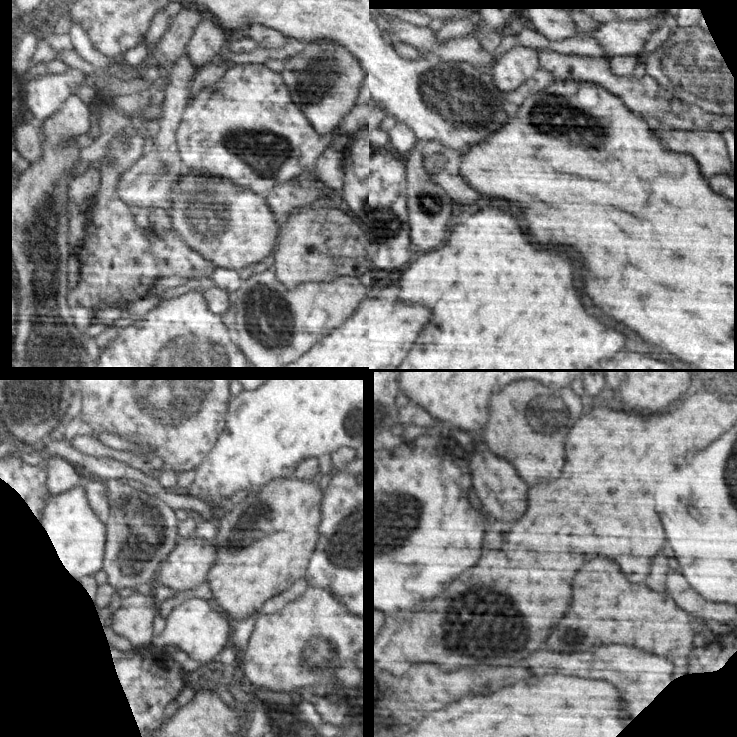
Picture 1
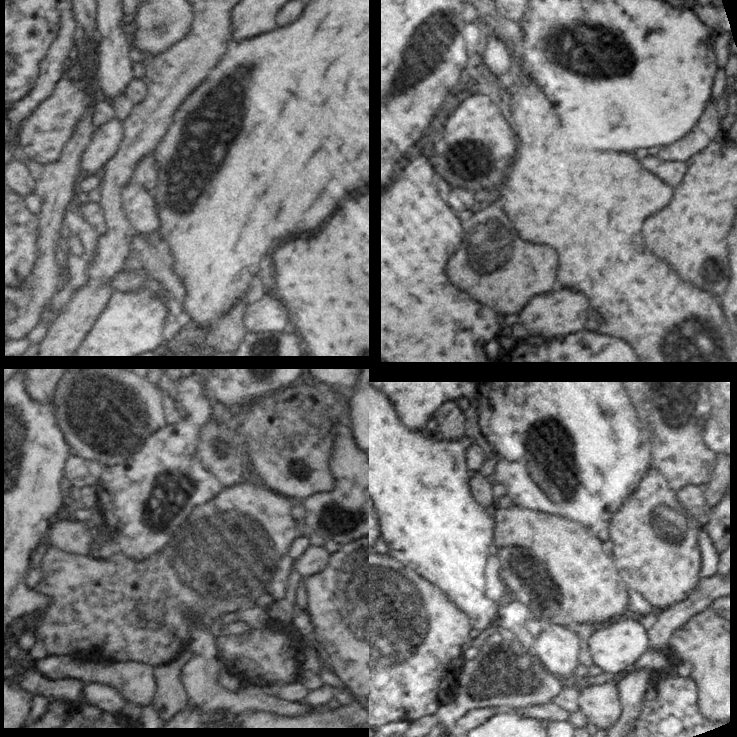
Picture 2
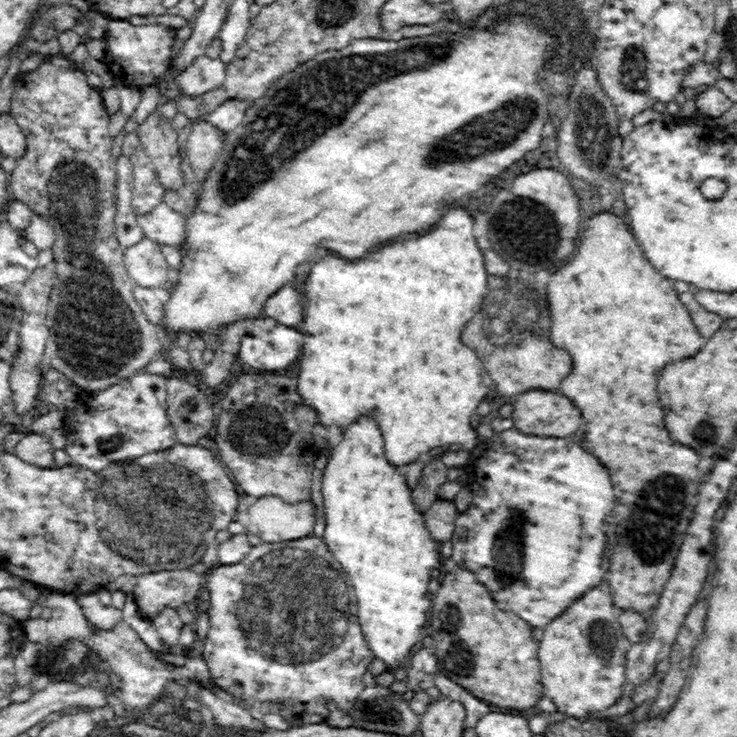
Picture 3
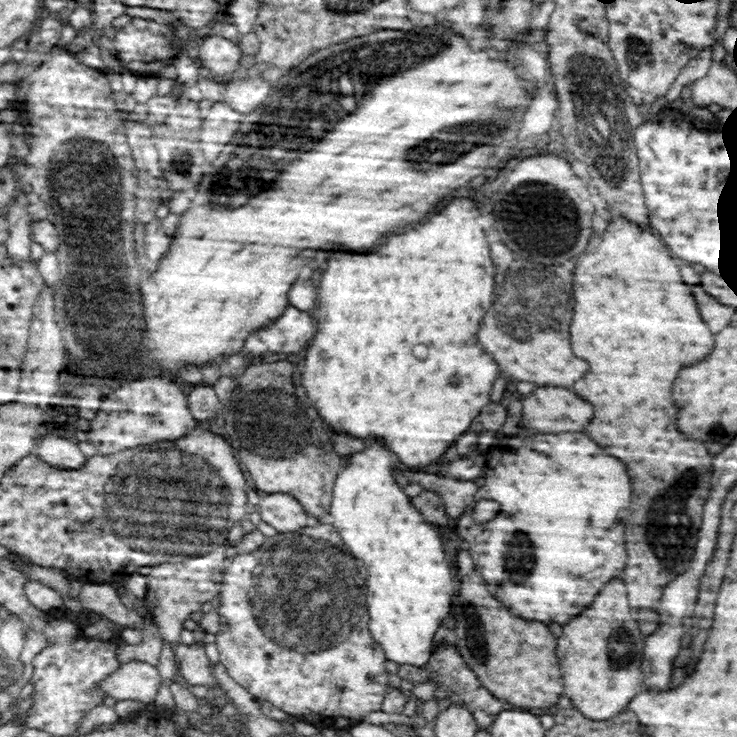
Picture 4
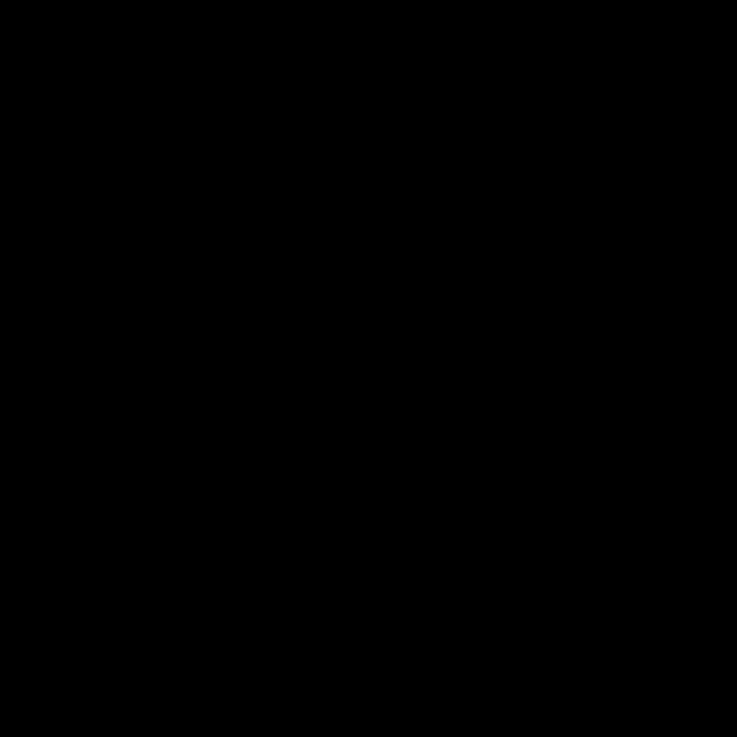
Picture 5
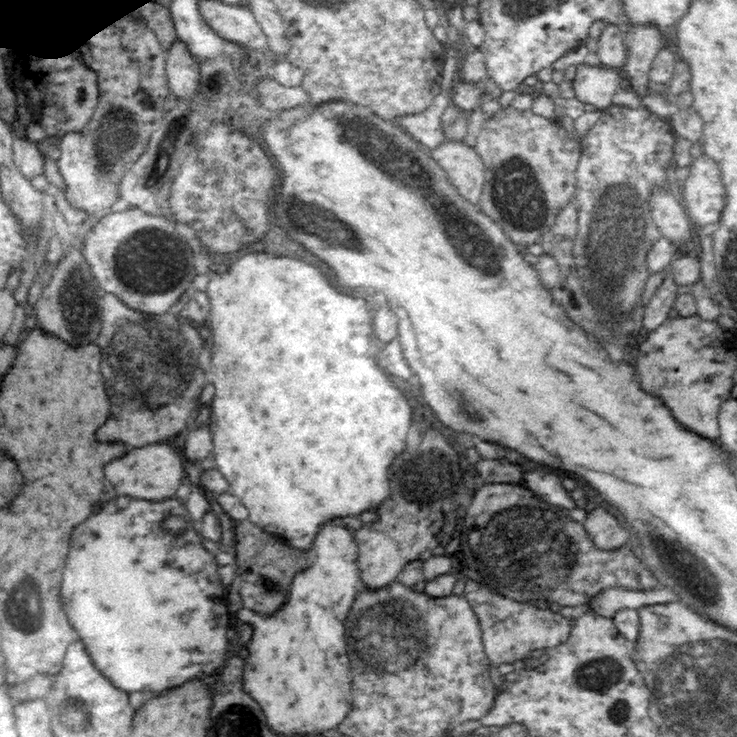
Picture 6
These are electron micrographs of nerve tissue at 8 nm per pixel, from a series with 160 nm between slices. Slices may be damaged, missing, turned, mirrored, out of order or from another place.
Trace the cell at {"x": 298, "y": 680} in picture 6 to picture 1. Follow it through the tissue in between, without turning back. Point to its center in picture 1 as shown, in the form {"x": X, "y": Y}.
{"x": 333, "y": 396}

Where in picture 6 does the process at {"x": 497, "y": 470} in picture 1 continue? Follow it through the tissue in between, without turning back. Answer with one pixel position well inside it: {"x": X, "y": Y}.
{"x": 154, "y": 472}

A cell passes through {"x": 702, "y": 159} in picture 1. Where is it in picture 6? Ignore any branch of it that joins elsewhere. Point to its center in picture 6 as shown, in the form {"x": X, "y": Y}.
{"x": 233, "y": 24}

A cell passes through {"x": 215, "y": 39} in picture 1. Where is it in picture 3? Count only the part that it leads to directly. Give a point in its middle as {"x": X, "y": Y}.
{"x": 35, "y": 449}

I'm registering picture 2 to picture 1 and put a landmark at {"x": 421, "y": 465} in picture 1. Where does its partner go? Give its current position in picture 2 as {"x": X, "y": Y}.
{"x": 501, "y": 397}

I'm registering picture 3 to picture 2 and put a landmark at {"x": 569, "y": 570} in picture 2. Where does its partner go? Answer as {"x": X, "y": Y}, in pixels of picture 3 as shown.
{"x": 492, "y": 636}

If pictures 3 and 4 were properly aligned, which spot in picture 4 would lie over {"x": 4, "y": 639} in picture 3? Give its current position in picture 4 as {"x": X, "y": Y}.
{"x": 22, "y": 632}

